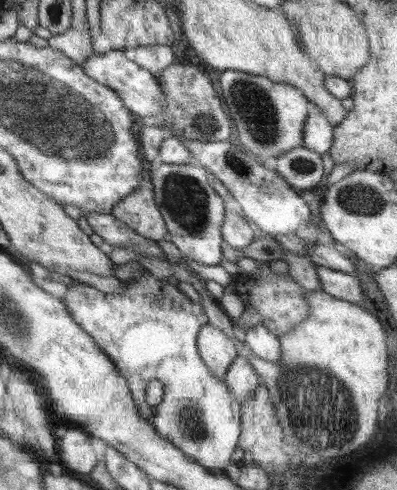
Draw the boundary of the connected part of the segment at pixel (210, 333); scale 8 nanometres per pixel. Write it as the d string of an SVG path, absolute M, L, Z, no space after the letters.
M207 323L202 326L198 333L198 351L206 361L206 365L218 375L219 378L225 378L235 357L239 356L238 347L225 336L221 329Z

